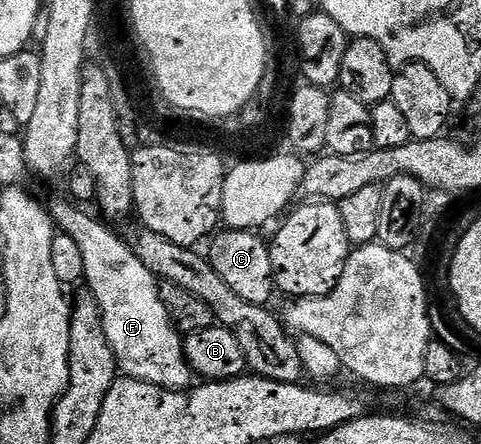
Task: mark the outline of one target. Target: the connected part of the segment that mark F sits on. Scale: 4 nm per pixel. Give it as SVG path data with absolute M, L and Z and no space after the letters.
M72 198L57 199L48 204L49 213L53 217L56 230L70 235L79 245L79 251L83 253L83 269L85 270L84 282L89 283L88 291L96 300L101 309L101 320L107 333L107 339L113 352L117 354L117 365L122 376L147 381L151 385L166 387L168 391L188 391L194 386L195 376L185 359L185 344L182 332L170 319L167 309L161 300L161 289L156 275L131 253L131 249L125 243L120 234L116 235L109 226L100 218L92 219L87 210L82 209Z

